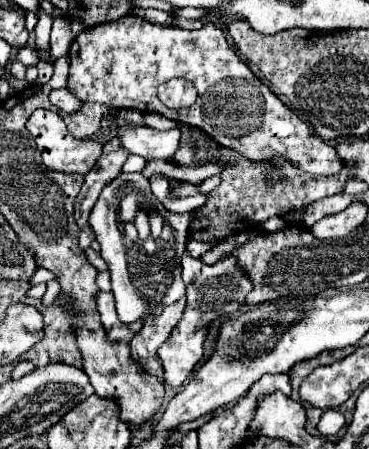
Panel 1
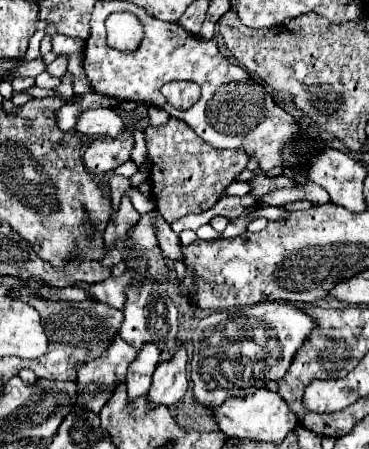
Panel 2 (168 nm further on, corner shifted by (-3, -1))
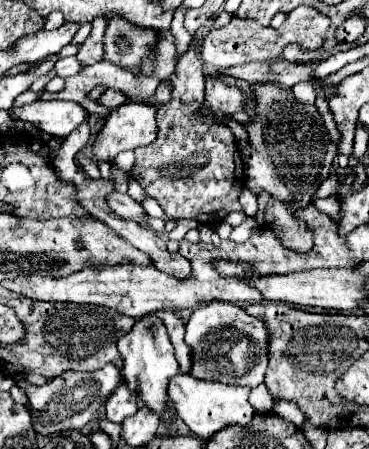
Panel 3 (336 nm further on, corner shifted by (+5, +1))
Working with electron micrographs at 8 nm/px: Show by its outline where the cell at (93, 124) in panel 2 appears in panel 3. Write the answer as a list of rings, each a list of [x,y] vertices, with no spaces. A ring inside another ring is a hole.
[[[34,101],[32,105],[12,107],[8,113],[12,119],[30,123],[54,137],[70,135],[88,115],[86,109],[74,101]]]

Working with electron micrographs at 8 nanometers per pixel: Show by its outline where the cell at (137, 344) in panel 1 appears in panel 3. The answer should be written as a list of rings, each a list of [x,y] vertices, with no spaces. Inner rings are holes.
[[[120,385],[106,401],[106,419],[112,423],[122,423],[124,417],[130,417],[138,411],[138,397],[126,385]]]

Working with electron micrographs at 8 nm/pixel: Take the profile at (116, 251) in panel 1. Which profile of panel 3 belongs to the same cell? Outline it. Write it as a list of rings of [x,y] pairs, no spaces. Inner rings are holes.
[[[144,315],[136,321],[136,325],[132,327],[132,331],[128,335],[122,335],[118,341],[120,347],[120,355],[124,357],[124,369],[122,369],[122,377],[128,383],[128,387],[132,391],[136,391],[138,399],[154,413],[160,415],[160,419],[168,425],[172,425],[172,421],[176,419],[176,411],[168,405],[166,399],[166,387],[168,387],[168,379],[176,375],[176,359],[174,359],[174,349],[168,343],[168,333],[166,327],[160,319],[156,319],[154,315]],[[168,361],[172,361],[172,367],[168,369]]]

